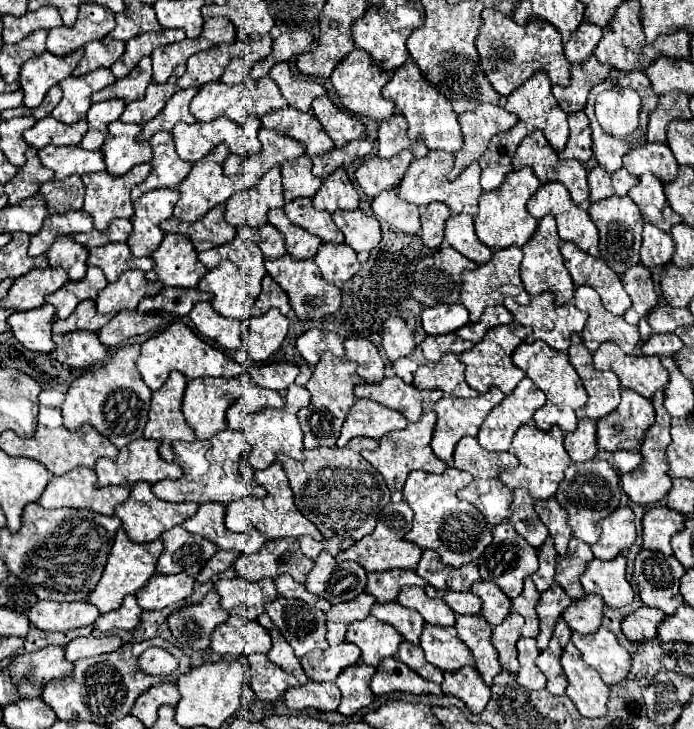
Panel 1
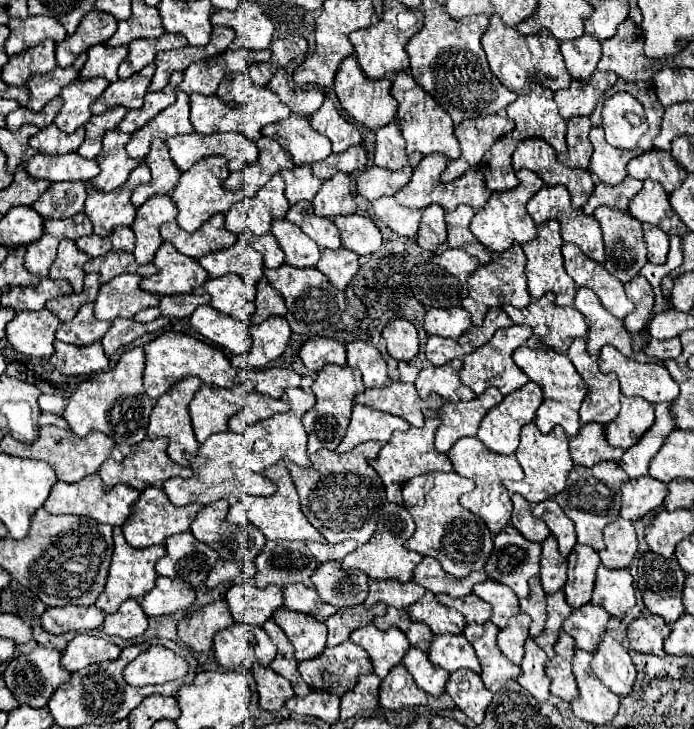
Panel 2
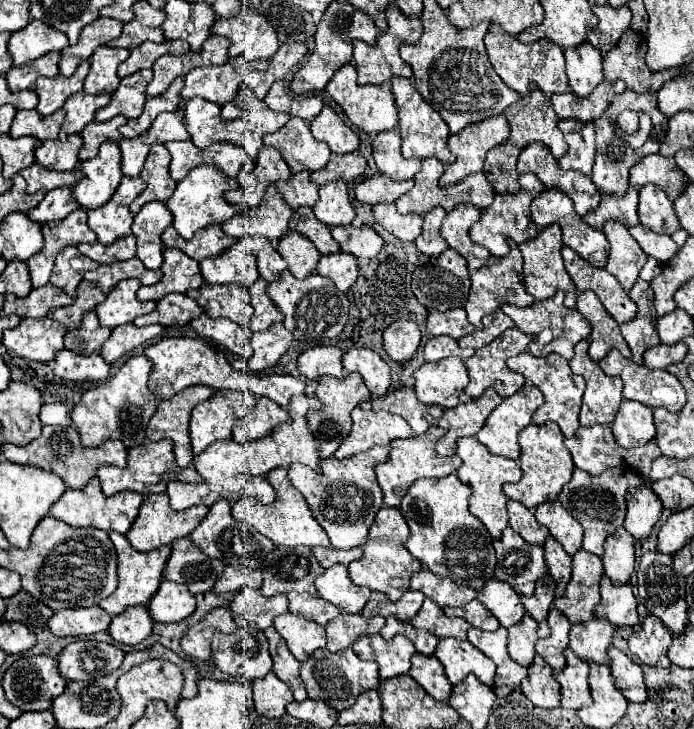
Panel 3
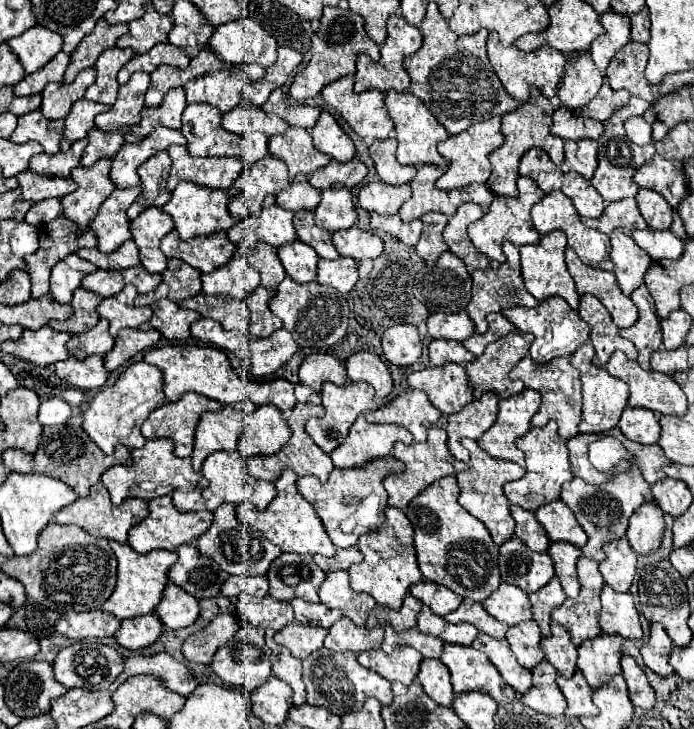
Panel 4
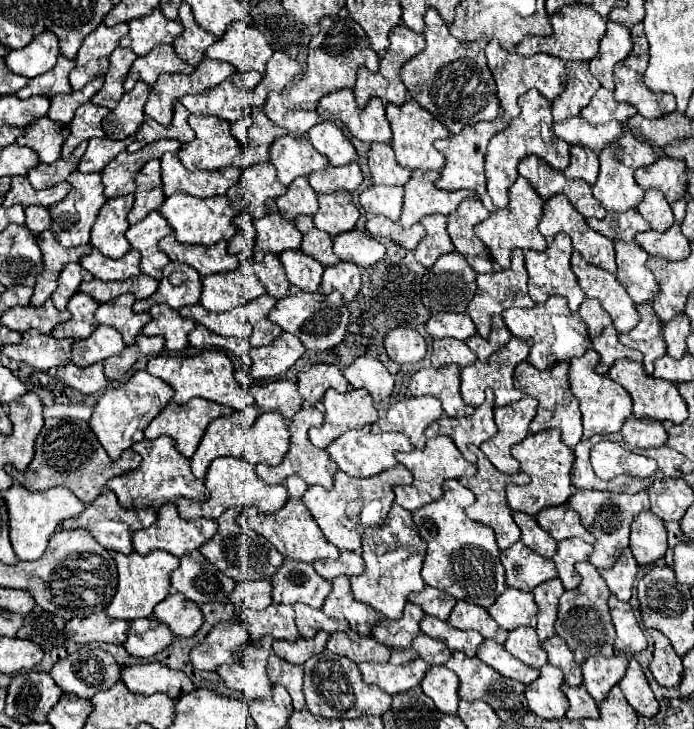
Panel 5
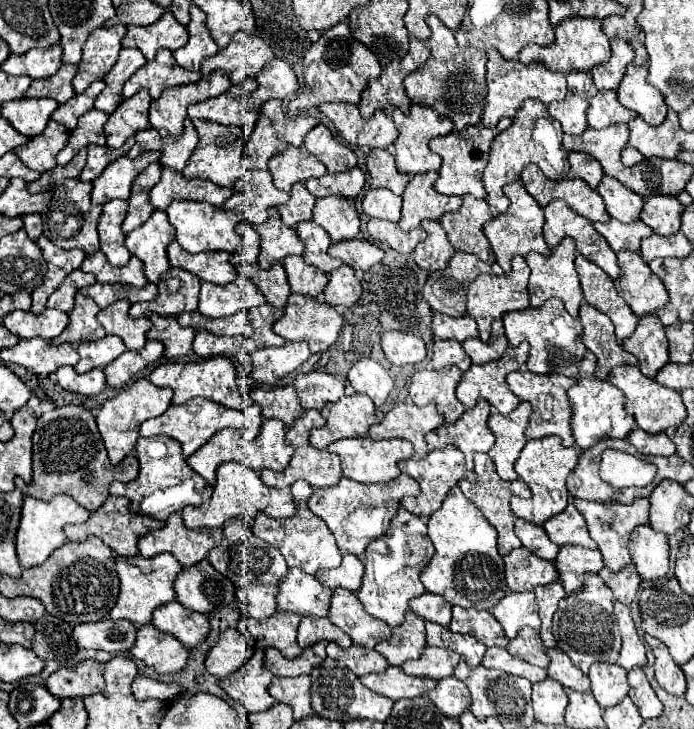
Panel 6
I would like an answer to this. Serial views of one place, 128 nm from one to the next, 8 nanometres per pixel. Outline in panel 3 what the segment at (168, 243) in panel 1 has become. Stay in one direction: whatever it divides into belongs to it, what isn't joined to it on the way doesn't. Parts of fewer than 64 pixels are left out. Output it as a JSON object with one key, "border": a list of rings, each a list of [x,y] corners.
{"border":[[[166,248],[162,252],[164,262],[160,266],[162,278],[152,286],[140,286],[138,298],[140,300],[160,300],[170,292],[186,292],[188,288],[200,288],[204,280],[200,278],[198,262],[186,256],[182,250]]]}

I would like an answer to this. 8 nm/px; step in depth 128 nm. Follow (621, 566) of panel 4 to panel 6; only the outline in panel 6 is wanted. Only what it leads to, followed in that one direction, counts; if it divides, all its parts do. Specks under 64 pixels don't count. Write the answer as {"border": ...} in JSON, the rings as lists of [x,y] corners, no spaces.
{"border":[[[628,564],[618,572],[610,572],[608,568],[602,568],[598,574],[606,582],[606,586],[614,592],[614,598],[618,602],[622,602],[626,606],[632,602],[632,598],[638,592],[638,584],[640,584],[640,576],[638,576],[634,564]]]}

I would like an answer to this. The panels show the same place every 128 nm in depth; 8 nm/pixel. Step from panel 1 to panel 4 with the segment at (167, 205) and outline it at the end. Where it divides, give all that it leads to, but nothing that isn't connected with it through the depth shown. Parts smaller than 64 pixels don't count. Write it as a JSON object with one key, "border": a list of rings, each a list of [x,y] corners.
{"border":[[[146,208],[144,214],[130,222],[132,240],[140,250],[142,266],[152,274],[162,274],[168,258],[160,250],[160,240],[174,228],[172,218],[162,208]]]}

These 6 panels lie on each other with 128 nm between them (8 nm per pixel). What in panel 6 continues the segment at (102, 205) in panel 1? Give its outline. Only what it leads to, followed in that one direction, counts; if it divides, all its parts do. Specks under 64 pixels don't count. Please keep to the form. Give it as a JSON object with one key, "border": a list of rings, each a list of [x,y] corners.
{"border":[[[112,200],[104,204],[102,216],[98,220],[100,250],[106,254],[112,266],[124,266],[130,260],[130,252],[124,246],[122,222],[128,214],[128,200]]]}

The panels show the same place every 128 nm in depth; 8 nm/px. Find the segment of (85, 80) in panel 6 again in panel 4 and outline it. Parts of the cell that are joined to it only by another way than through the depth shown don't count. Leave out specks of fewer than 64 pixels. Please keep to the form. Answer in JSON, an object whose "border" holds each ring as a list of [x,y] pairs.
{"border":[[[104,18],[98,20],[96,28],[90,34],[86,34],[82,38],[82,42],[78,44],[78,48],[70,54],[70,64],[66,68],[64,82],[70,84],[80,70],[84,70],[88,66],[94,66],[96,58],[104,50],[116,46],[116,40],[126,32],[128,32],[126,24],[108,24]]]}

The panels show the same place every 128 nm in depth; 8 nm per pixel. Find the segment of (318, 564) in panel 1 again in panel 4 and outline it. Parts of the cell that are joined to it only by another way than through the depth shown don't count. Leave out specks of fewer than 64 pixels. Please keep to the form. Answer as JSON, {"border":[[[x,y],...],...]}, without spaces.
{"border":[[[330,572],[320,586],[320,602],[330,608],[338,608],[344,616],[352,618],[356,626],[366,622],[366,616],[376,606],[372,596],[364,596],[362,592],[352,592],[348,582],[348,572]]]}

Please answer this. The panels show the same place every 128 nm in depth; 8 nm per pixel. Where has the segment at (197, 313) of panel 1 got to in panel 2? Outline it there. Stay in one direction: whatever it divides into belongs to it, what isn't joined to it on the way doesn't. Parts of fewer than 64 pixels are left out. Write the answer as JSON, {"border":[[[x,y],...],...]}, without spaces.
{"border":[[[202,304],[194,310],[190,322],[196,332],[232,354],[246,354],[250,350],[248,326],[242,320],[234,320],[234,316],[224,316],[212,306]]]}

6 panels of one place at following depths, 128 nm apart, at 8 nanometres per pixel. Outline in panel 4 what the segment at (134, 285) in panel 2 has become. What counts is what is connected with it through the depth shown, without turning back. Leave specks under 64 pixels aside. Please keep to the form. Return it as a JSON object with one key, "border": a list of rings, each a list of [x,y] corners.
{"border":[[[124,286],[116,296],[104,298],[102,304],[98,306],[98,314],[110,322],[108,332],[116,338],[118,330],[122,328],[138,328],[142,322],[152,318],[152,310],[148,306],[136,308],[134,298],[136,298],[136,288]]]}

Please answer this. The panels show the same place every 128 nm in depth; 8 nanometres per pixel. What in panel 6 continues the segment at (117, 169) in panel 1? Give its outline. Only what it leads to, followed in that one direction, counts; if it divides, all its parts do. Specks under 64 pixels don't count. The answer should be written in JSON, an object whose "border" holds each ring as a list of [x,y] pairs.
{"border":[[[68,178],[64,180],[64,184],[54,188],[52,204],[44,208],[42,220],[44,220],[44,236],[52,240],[56,246],[64,250],[82,248],[86,254],[100,250],[96,222],[102,214],[102,206],[96,206],[90,202],[90,192],[92,192],[92,182],[82,182],[78,178]]]}

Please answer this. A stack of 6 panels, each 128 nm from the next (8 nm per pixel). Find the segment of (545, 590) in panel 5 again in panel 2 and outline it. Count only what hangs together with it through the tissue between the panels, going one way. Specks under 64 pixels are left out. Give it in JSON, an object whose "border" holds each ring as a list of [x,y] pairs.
{"border":[[[532,578],[528,584],[530,584],[530,594],[528,594],[528,598],[520,600],[520,610],[532,618],[528,634],[530,634],[530,638],[536,638],[544,630],[544,622],[546,622],[546,608],[544,608],[546,594],[544,594],[538,578]]]}

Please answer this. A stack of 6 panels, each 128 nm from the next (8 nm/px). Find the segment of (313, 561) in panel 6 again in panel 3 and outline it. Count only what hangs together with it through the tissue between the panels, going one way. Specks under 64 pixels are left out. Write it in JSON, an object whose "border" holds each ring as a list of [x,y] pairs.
{"border":[[[274,468],[272,472],[268,472],[268,482],[274,486],[276,490],[276,502],[270,504],[270,506],[264,506],[260,504],[258,500],[254,498],[240,498],[232,504],[232,514],[234,518],[238,518],[240,522],[246,522],[250,526],[254,526],[258,532],[262,532],[264,536],[268,536],[276,546],[288,546],[288,548],[294,548],[294,546],[324,546],[328,548],[330,546],[330,540],[326,536],[326,532],[322,530],[322,526],[314,520],[308,504],[304,502],[304,496],[290,484],[288,476],[286,476],[286,468]]]}

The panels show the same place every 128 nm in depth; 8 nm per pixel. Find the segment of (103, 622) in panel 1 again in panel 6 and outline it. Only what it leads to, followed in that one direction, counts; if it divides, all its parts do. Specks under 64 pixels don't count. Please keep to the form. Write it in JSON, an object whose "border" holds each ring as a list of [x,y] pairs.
{"border":[[[154,624],[138,628],[136,642],[130,652],[160,674],[180,672],[188,660],[188,650],[174,636],[160,632]]]}

